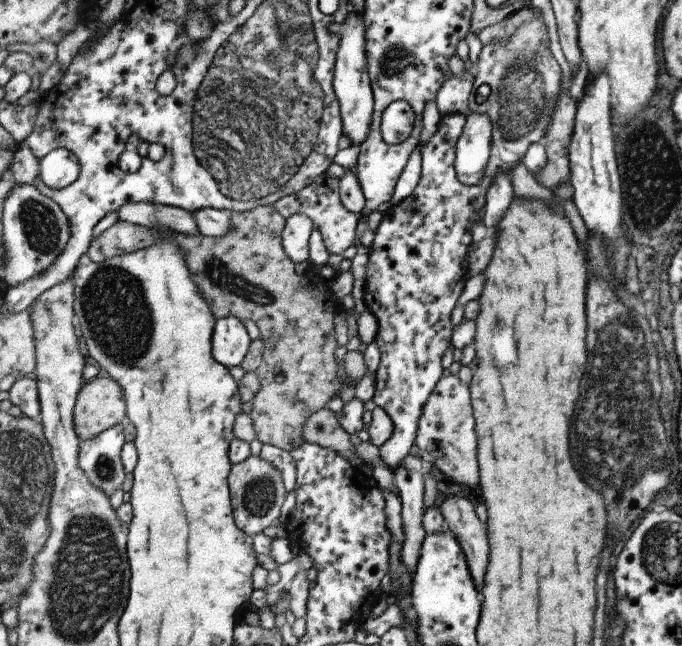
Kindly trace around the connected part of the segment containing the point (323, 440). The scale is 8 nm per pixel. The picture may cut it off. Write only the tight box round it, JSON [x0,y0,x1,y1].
[304,407,364,468]

